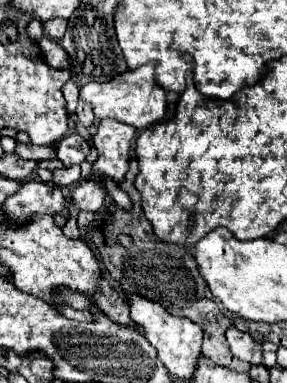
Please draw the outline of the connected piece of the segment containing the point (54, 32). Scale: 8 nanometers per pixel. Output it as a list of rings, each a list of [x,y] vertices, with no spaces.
[[[50,19],[44,23],[44,33],[54,39],[54,41],[60,41],[64,37],[64,31],[68,27],[68,19]]]

